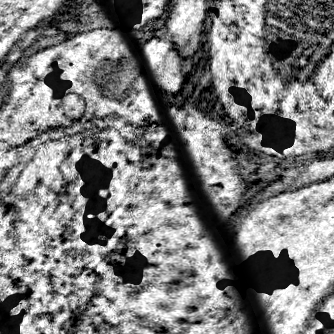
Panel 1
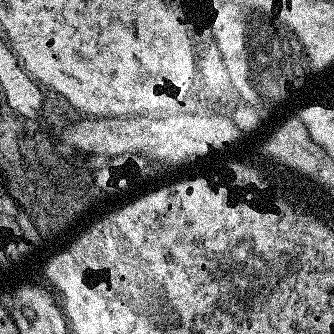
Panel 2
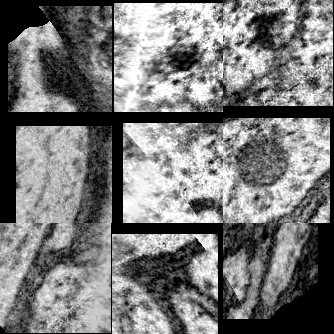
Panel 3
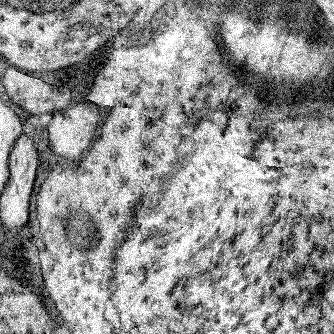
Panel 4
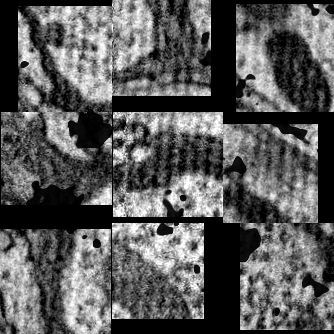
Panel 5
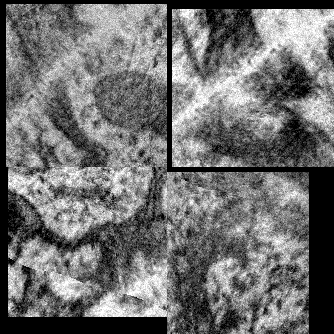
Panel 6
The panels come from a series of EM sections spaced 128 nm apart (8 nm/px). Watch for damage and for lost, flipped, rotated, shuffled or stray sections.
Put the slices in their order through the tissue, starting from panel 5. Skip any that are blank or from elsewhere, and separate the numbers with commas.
5, 2, 6, 3, 1, 4

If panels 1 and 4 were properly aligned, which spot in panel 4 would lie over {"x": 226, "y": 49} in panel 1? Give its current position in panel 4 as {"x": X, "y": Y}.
{"x": 48, "y": 56}

